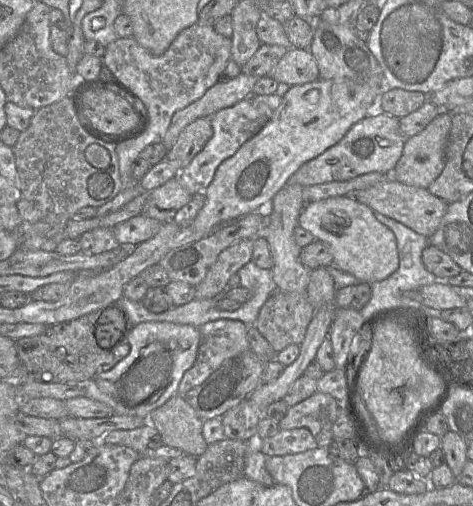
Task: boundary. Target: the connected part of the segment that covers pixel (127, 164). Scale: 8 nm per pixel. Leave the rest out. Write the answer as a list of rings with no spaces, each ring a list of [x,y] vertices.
[[[196,23],[183,29],[160,56],[151,54],[134,37],[119,37],[105,47],[102,64],[107,66],[116,79],[129,86],[145,102],[149,114],[149,126],[145,133],[137,138],[116,144],[122,189],[134,187],[139,183],[132,175],[133,162],[148,145],[162,142],[174,114],[201,98],[211,86],[219,81],[221,72],[231,59],[231,43],[231,38],[218,34],[213,26]]]

